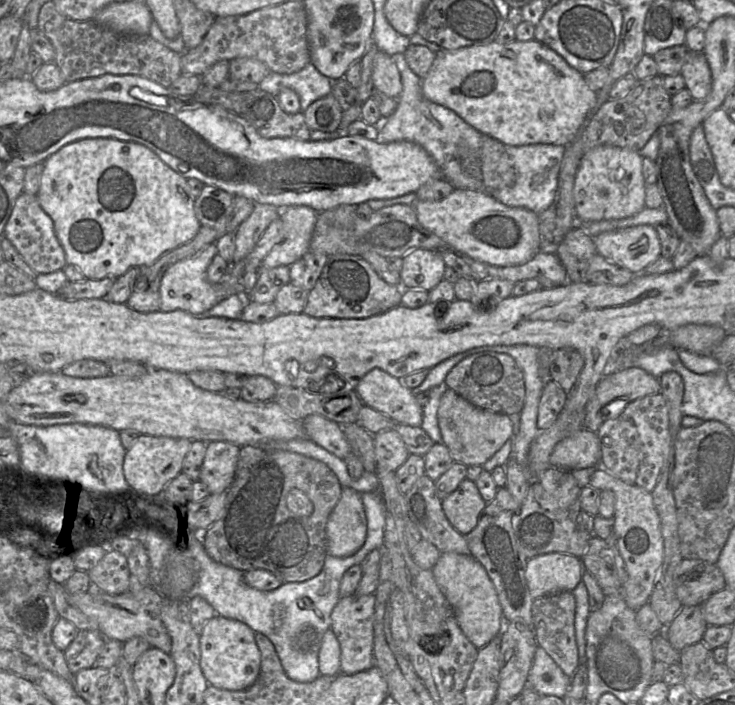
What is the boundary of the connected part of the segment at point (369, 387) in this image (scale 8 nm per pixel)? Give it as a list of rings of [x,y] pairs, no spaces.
[[[374,368],[358,382],[355,393],[364,405],[392,418],[396,423],[421,427],[423,407],[399,380]]]

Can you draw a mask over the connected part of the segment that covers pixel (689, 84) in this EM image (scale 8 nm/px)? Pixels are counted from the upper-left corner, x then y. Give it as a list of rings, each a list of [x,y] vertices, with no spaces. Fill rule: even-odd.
[[[688,51],[680,74],[694,101],[705,99],[712,89],[712,76],[703,52]]]

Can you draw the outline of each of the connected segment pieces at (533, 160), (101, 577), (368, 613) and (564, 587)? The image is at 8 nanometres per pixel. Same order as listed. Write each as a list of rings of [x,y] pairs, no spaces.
[[[529,144],[523,146],[505,145],[514,163],[516,180],[512,186],[493,192],[492,196],[510,207],[526,208],[537,215],[556,204],[560,168],[566,146],[552,144]]]
[[[107,551],[102,559],[88,572],[91,582],[109,595],[119,595],[129,589],[130,571],[127,558],[116,551]]]
[[[351,595],[340,597],[331,613],[330,629],[335,634],[340,645],[340,671],[351,675],[374,666],[373,634],[375,595]]]
[[[551,552],[528,560],[525,579],[533,599],[549,594],[570,591],[582,580],[580,558]]]

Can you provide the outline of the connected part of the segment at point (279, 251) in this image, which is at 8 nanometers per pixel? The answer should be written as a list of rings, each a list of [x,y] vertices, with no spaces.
[[[289,206],[280,209],[284,238],[261,261],[261,266],[274,268],[290,266],[307,252],[315,230],[318,212],[308,206]]]

